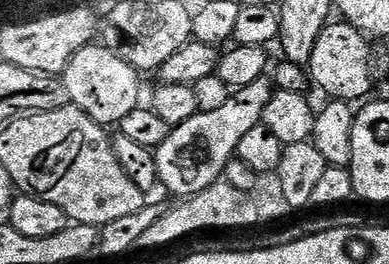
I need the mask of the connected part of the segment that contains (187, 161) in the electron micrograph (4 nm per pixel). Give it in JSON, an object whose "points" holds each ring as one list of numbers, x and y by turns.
{"points":[[265,77,245,87,237,87,229,94,226,105,212,112,197,111,190,121,169,130,166,141,155,148,158,165,159,186,165,187,172,195,191,197,202,193,210,185,221,182,229,161,236,158,238,141,250,133,250,129,264,122,266,105,270,105,274,94,271,78]]}

